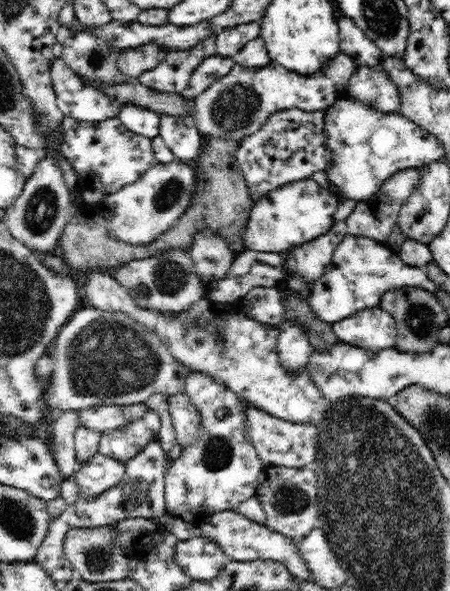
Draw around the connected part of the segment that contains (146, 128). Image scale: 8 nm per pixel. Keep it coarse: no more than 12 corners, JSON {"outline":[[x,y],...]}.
{"outline":[[121,105],[118,119],[132,133],[159,136],[160,115]]}

